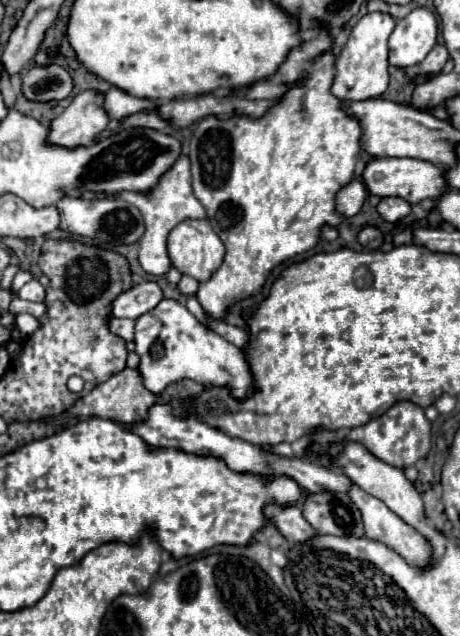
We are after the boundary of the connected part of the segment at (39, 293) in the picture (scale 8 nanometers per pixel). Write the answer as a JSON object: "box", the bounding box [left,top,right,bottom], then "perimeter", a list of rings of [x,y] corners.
{"box":[17,278,45,302],"perimeter":[[[33,278],[33,280],[27,282],[27,284],[25,284],[17,294],[19,294],[19,298],[23,298],[23,300],[43,302],[43,298],[45,298],[45,288],[39,284],[37,278]]]}

